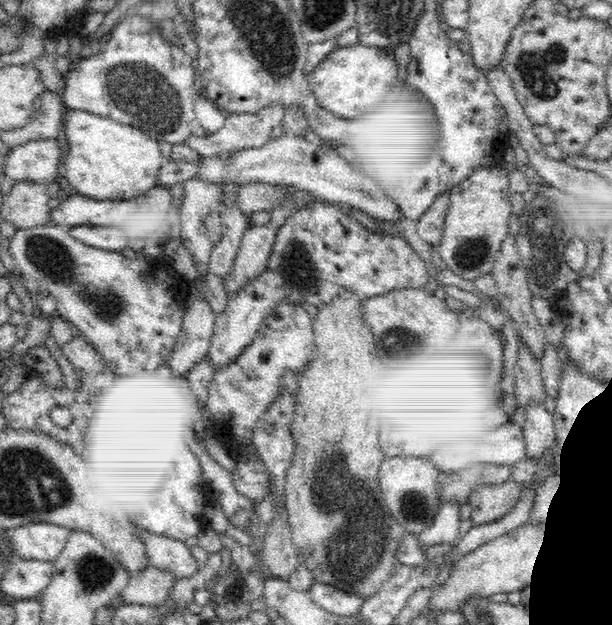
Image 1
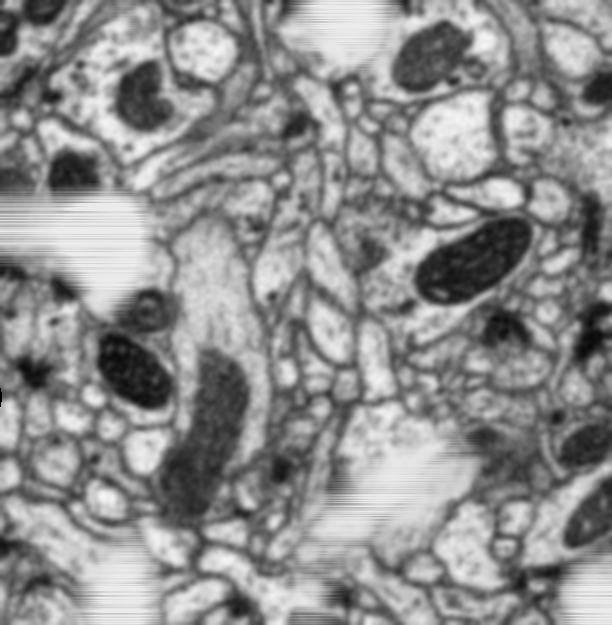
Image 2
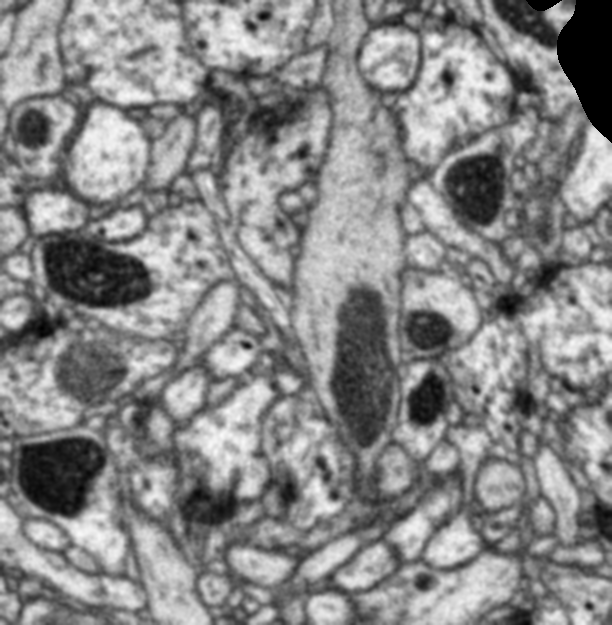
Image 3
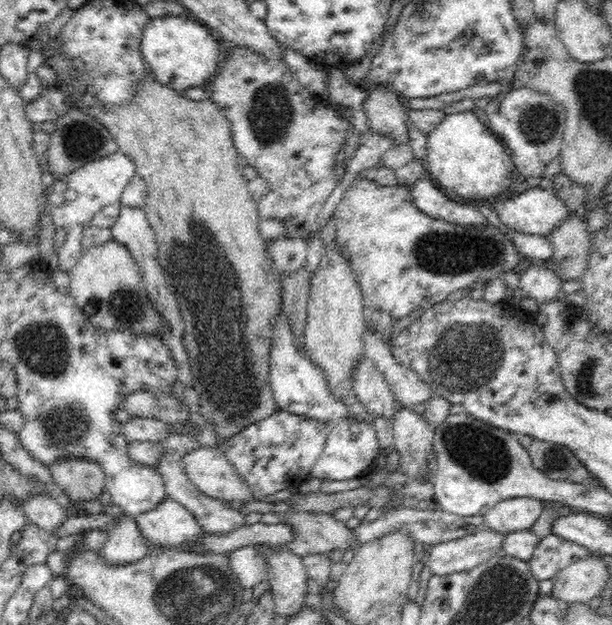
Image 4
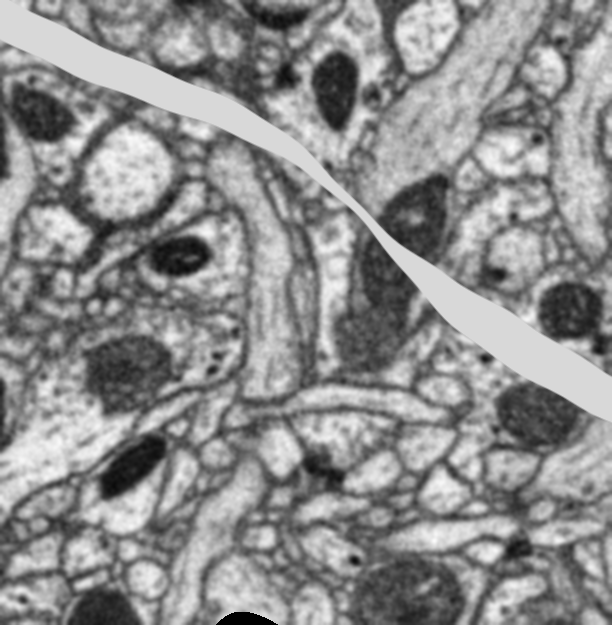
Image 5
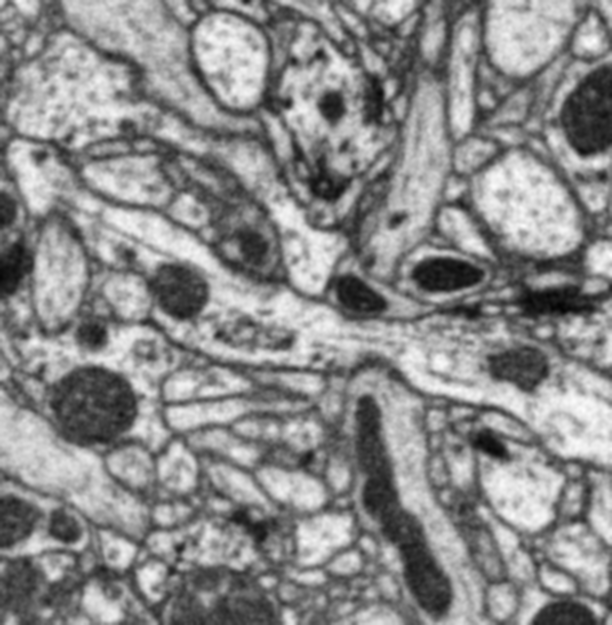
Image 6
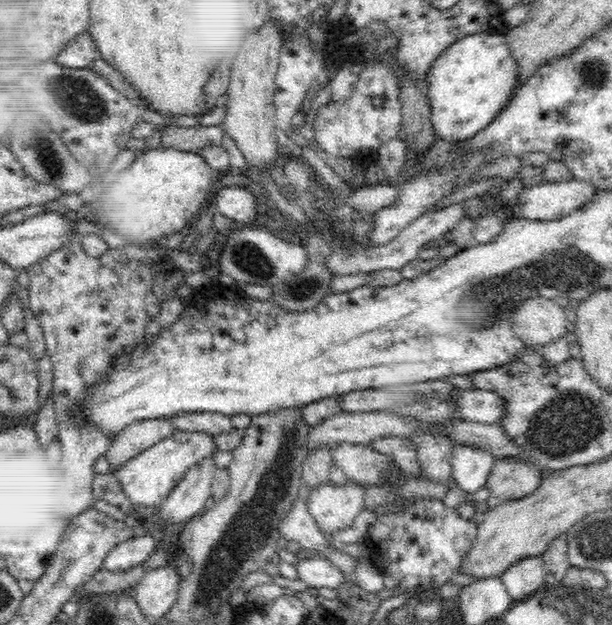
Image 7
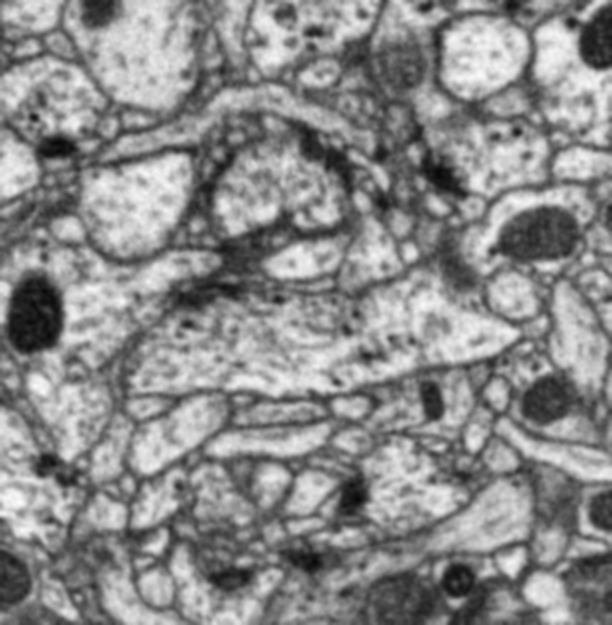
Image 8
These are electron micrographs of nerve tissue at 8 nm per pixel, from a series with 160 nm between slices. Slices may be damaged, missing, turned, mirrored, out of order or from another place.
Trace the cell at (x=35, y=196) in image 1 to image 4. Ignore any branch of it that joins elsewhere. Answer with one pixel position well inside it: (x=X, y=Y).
(x=571, y=239)

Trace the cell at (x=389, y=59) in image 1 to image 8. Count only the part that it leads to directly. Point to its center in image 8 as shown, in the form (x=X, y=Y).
(x=484, y=55)

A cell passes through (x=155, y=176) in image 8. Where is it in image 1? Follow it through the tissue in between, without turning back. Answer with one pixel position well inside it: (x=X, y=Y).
(x=107, y=160)

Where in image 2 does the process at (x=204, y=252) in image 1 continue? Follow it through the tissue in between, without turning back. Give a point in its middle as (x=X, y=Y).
(x=362, y=156)

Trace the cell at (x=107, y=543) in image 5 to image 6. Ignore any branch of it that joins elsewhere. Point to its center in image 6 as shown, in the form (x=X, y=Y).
(x=573, y=548)

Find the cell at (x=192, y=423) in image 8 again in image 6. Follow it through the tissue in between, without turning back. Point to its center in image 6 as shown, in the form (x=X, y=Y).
(x=520, y=485)

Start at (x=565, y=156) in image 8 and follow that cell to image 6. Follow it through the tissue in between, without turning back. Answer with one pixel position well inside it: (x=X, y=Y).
(x=136, y=180)

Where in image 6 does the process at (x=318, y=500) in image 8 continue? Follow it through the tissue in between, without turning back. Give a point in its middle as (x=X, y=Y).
(x=297, y=490)

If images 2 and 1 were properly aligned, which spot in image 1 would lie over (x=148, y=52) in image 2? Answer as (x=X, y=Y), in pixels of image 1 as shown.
(x=419, y=77)

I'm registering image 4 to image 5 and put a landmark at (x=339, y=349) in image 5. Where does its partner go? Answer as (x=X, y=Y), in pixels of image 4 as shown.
(x=272, y=372)

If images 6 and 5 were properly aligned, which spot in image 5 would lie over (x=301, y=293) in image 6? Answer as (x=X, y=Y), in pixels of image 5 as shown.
(x=348, y=276)

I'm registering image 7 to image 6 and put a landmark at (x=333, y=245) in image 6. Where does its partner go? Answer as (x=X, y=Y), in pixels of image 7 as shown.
(x=336, y=247)

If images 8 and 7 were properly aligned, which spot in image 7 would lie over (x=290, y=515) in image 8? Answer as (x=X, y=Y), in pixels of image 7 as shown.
(x=298, y=539)

